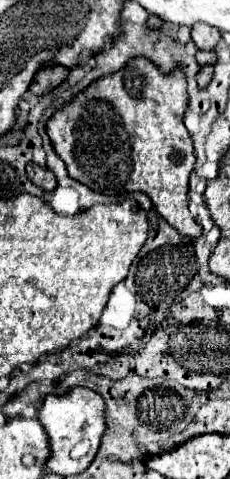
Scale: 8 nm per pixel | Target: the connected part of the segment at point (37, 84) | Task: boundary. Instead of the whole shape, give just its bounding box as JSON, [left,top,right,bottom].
[29,64,69,94]

